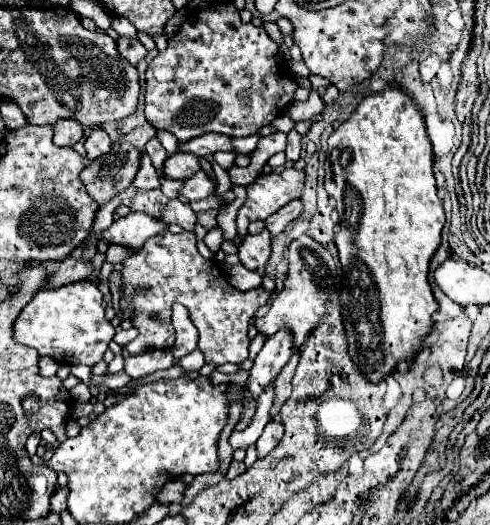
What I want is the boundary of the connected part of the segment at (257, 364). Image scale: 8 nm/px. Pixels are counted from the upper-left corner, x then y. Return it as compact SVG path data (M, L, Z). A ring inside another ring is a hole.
M278 330L276 336L264 342L262 350L254 358L254 366L250 368L250 376L244 384L252 398L258 398L264 388L278 376L278 372L290 360L292 352L292 334L288 330Z

